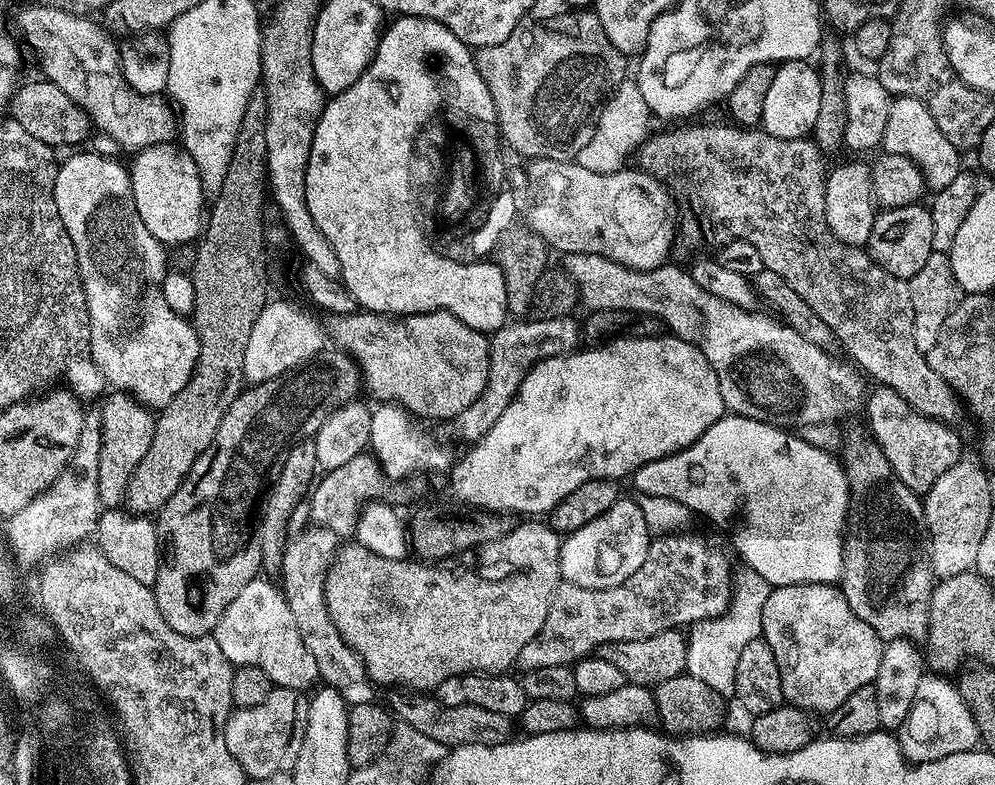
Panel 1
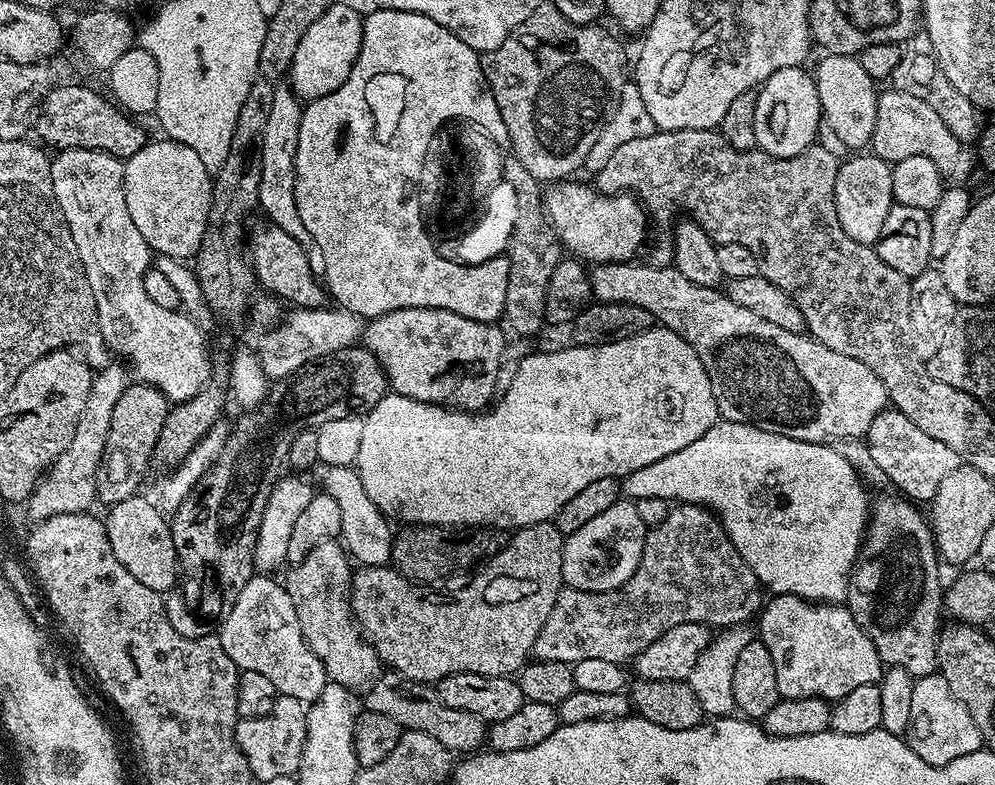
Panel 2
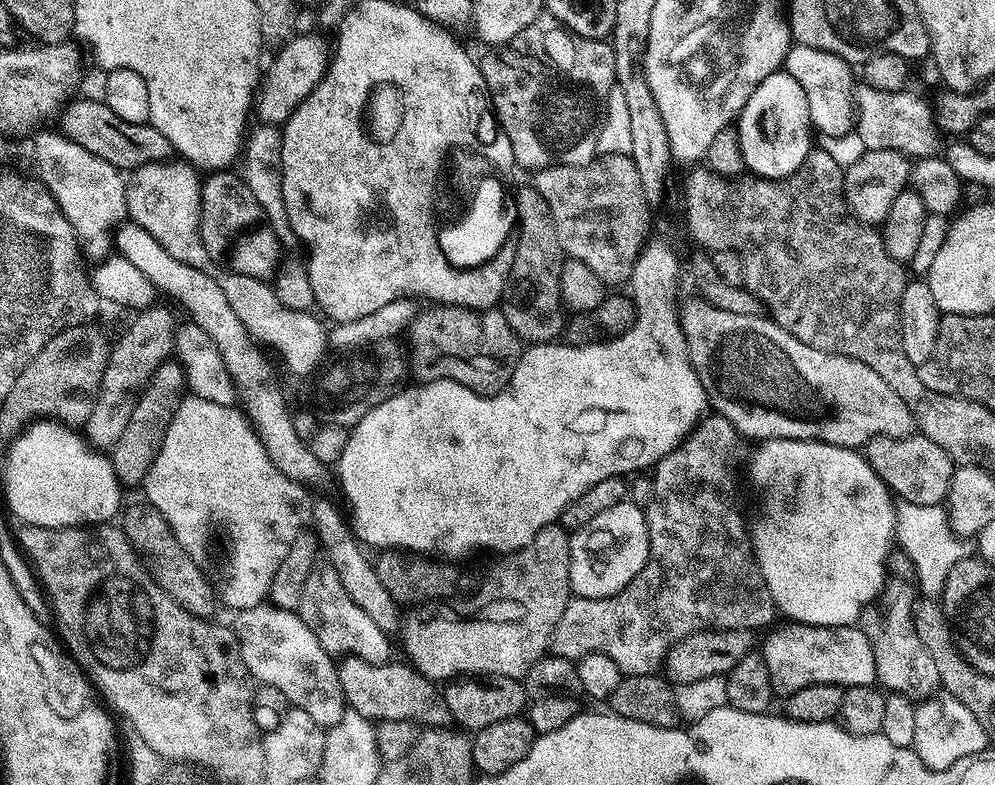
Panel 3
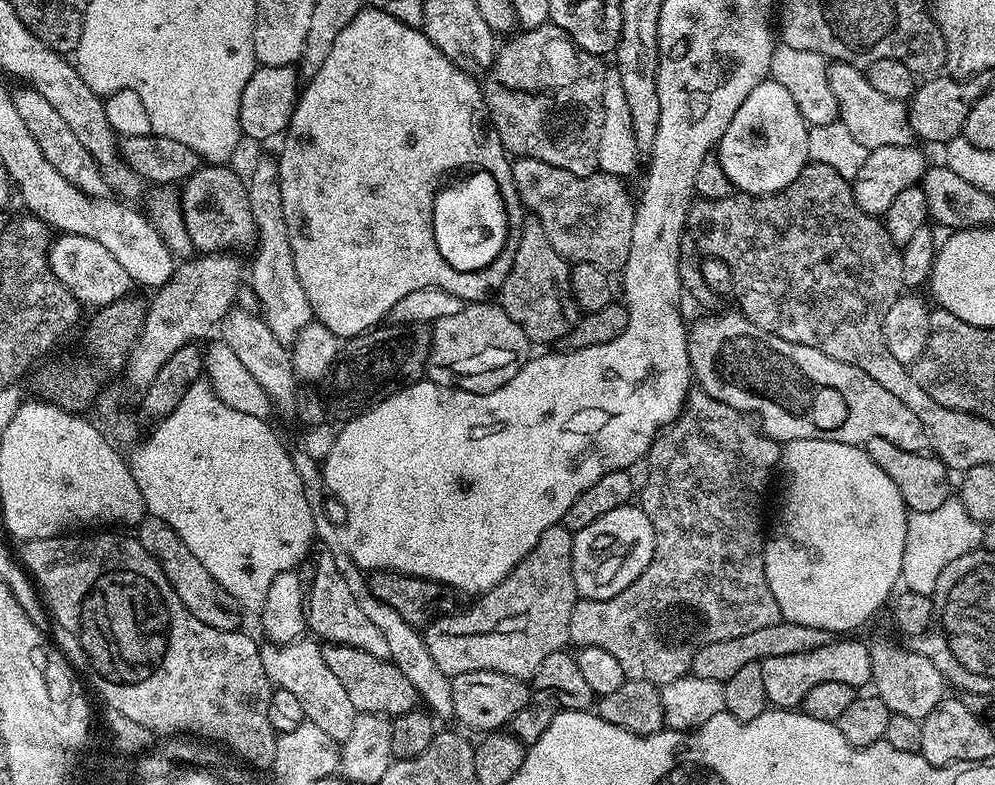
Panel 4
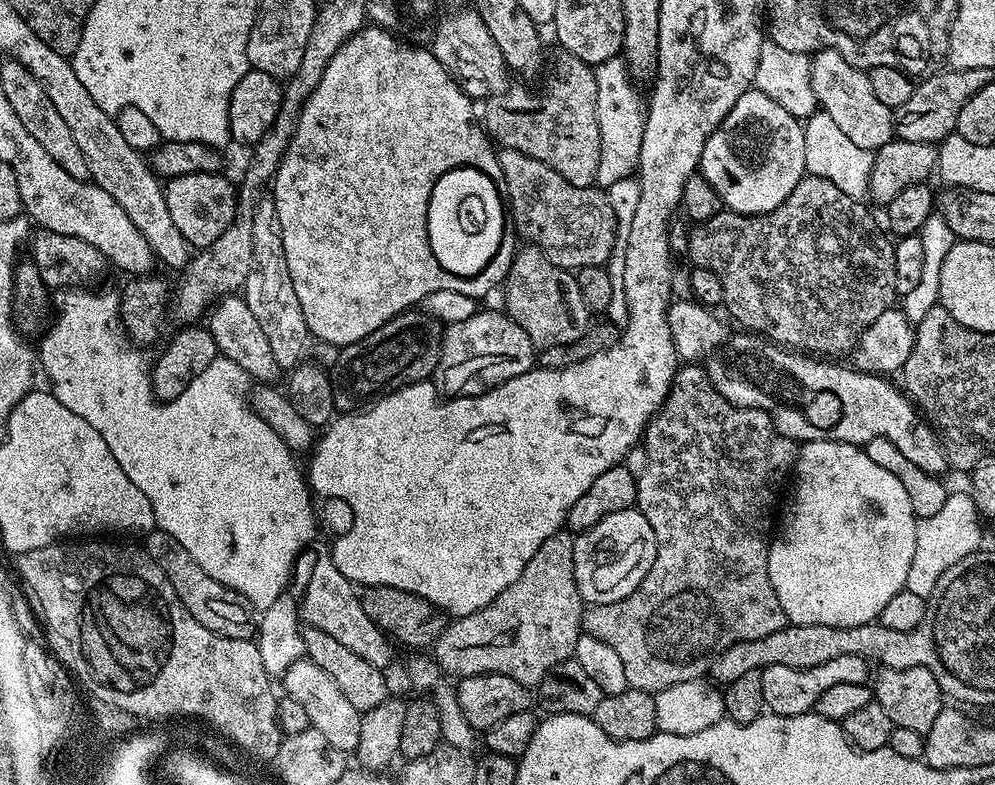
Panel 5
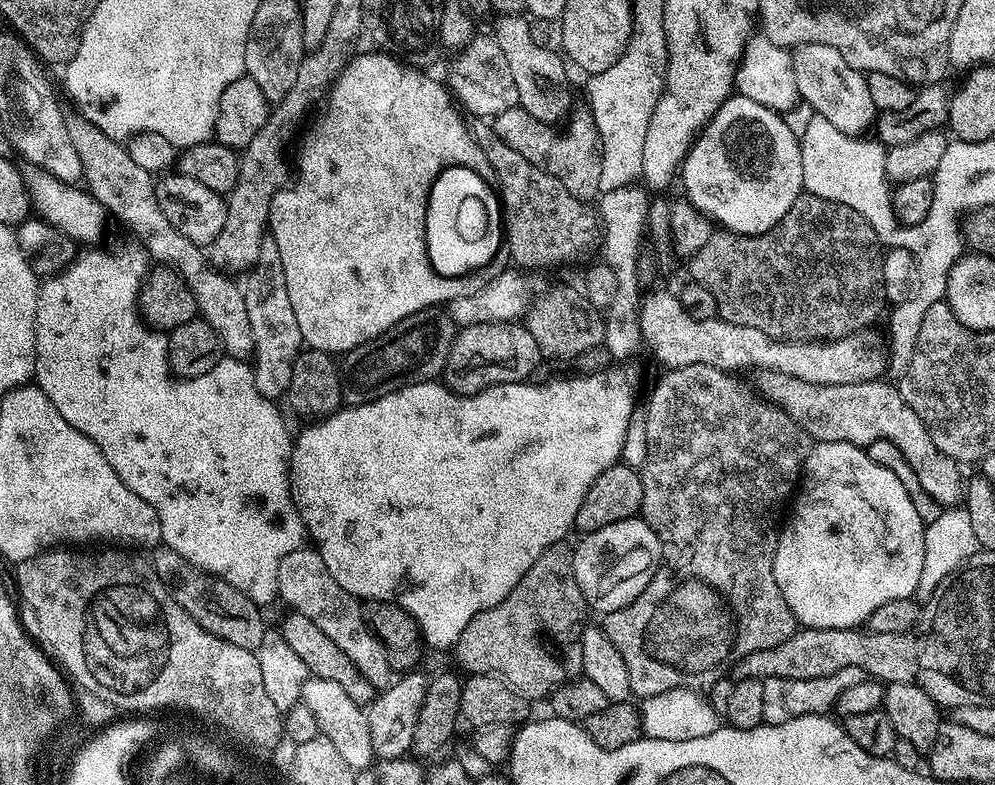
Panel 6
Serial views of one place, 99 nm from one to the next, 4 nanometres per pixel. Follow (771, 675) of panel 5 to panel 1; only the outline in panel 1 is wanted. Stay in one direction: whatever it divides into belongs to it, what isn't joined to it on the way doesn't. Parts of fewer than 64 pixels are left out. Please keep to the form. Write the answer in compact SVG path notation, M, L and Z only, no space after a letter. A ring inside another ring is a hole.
M836 584L773 588L762 606L762 638L774 650L785 701L809 714L833 712L854 690L872 684L885 647L880 635L850 610Z

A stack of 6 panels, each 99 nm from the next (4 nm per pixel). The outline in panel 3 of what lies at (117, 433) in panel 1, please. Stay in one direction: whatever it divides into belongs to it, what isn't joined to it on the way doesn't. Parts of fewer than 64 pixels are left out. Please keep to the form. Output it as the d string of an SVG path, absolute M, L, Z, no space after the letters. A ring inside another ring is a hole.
M176 362L160 364L158 370L152 375L148 387L140 393L140 398L136 401L132 411L130 422L126 426L126 430L122 430L122 438L118 438L118 442L112 445L110 449L112 469L121 485L143 485L154 458L160 453L160 447L166 438L166 430L185 396L184 369Z

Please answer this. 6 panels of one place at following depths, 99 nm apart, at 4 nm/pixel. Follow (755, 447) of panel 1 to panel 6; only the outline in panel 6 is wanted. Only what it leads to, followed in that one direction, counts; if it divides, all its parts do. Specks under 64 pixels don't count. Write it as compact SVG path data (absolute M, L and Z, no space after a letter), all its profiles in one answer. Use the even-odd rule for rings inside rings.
M846 442L813 443L812 451L809 452L804 463L802 476L803 480L798 488L799 495L795 497L790 508L790 515L780 529L780 540L776 543L776 553L774 554L774 578L778 582L778 590L782 590L782 598L786 598L790 610L796 615L797 625L806 628L854 628L863 625L868 616L874 614L874 610L878 610L878 606L882 606L882 602L894 602L915 597L916 587L922 573L926 525L922 522L922 518L918 518L918 510L914 510L914 502L910 502L910 498L906 494L906 486L902 486L902 482L898 482L898 477L891 470L886 470L886 466L878 466L878 462L871 460L861 445L847 444Z

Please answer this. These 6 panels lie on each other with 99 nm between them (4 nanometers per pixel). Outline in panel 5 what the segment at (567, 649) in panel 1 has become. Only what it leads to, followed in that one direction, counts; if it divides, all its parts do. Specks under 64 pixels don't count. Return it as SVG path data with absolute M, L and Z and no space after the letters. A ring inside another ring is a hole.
M688 362L677 367L676 377L664 405L653 414L644 429L642 448L646 452L646 470L639 474L636 481L636 507L650 522L656 539L656 557L654 566L642 578L642 582L626 598L609 604L593 604L585 607L582 628L587 635L606 642L618 653L622 667L626 669L626 682L629 688L637 688L643 692L658 693L666 690L666 686L678 686L678 682L699 680L709 675L713 660L728 649L731 644L745 640L754 642L754 638L766 638L766 634L774 634L774 630L782 630L789 623L789 618L782 610L782 602L778 602L778 594L774 594L774 586L770 586L770 570L768 569L768 545L774 532L772 515L776 512L776 503L780 500L780 491L784 483L789 483L796 466L798 455L797 441L790 439L776 429L772 415L761 408L742 408L732 404L712 385L707 371L699 363Z

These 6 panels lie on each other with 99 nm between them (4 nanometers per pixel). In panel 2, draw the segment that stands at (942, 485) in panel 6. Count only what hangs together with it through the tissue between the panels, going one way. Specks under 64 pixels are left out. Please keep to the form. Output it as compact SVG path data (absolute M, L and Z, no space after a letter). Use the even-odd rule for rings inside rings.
M617 262L614 264L597 264L591 269L592 294L599 303L606 302L626 302L634 306L642 306L642 310L650 310L653 321L659 322L663 327L668 328L674 334L678 334L684 341L692 347L698 354L702 366L706 366L706 374L712 383L716 405L720 411L720 416L730 422L742 422L743 424L753 424L762 430L770 430L774 434L782 434L786 438L794 438L802 442L811 444L828 444L838 440L854 440L867 437L870 430L870 422L878 416L880 411L889 407L890 401L886 394L886 386L870 370L870 366L862 366L858 358L846 358L846 354L838 354L838 350L830 350L822 346L817 340L813 340L807 334L790 334L790 330L782 330L782 326L774 326L774 322L766 322L766 318L758 318L754 310L745 310L743 306L738 306L738 302L730 302L730 298L723 291L716 288L698 286L690 282L675 266L659 268L656 264L640 264L641 262Z

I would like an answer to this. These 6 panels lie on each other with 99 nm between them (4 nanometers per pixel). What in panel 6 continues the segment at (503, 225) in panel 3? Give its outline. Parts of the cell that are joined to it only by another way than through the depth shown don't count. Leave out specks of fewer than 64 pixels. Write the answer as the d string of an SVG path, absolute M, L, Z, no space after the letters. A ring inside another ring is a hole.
M456 165L441 169L428 195L427 252L431 265L443 276L462 276L495 259L502 246L502 210L499 199L485 177Z

